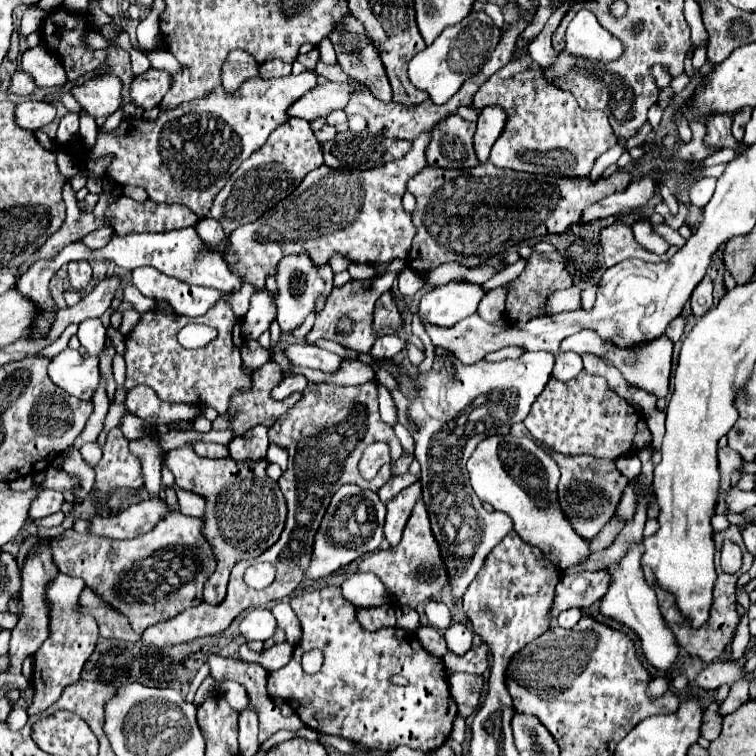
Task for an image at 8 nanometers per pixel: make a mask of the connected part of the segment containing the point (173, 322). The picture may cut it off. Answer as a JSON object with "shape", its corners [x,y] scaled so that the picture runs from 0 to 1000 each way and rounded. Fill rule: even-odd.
{"shape":[[[292,394],[271,418],[247,421],[231,415],[224,399],[208,399],[208,410],[187,415],[184,429],[165,444],[165,479],[168,479],[168,503],[165,511],[194,508],[200,511],[216,532],[258,532],[263,540],[279,537],[295,548],[303,537],[303,526],[311,516],[329,516],[332,503],[319,492],[319,458],[324,447],[319,444],[321,423],[311,418],[306,402]],[[247,426],[269,426],[290,437],[287,447],[279,450],[271,460],[247,463],[234,452],[234,439]]]}

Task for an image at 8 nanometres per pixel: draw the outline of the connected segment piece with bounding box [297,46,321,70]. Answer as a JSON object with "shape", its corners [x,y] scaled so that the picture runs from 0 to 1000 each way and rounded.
{"shape":[[[417,61],[411,69],[406,69],[406,71],[398,71],[393,79],[401,85],[401,87],[406,87],[409,93],[414,93],[417,87],[419,87],[419,82],[422,82],[422,77],[425,77],[425,71],[422,71],[422,63]]]}

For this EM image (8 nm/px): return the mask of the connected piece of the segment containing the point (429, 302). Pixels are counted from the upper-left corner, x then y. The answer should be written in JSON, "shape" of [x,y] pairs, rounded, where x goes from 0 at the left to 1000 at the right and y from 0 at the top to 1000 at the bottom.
{"shape":[[[597,373],[586,381],[573,381],[560,389],[552,418],[578,431],[597,434],[607,423],[631,413],[631,405],[644,384],[636,376]]]}

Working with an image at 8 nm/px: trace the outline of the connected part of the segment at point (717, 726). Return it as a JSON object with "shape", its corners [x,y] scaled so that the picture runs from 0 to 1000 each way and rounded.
{"shape":[[[943,923],[943,929],[935,929],[935,934],[938,934],[938,950],[933,952],[933,958],[930,958],[930,974],[935,976],[935,979],[946,979],[951,971],[954,971],[954,960],[956,960],[956,947],[951,944],[951,937],[954,937],[954,931],[951,929],[946,929],[946,923]]]}

